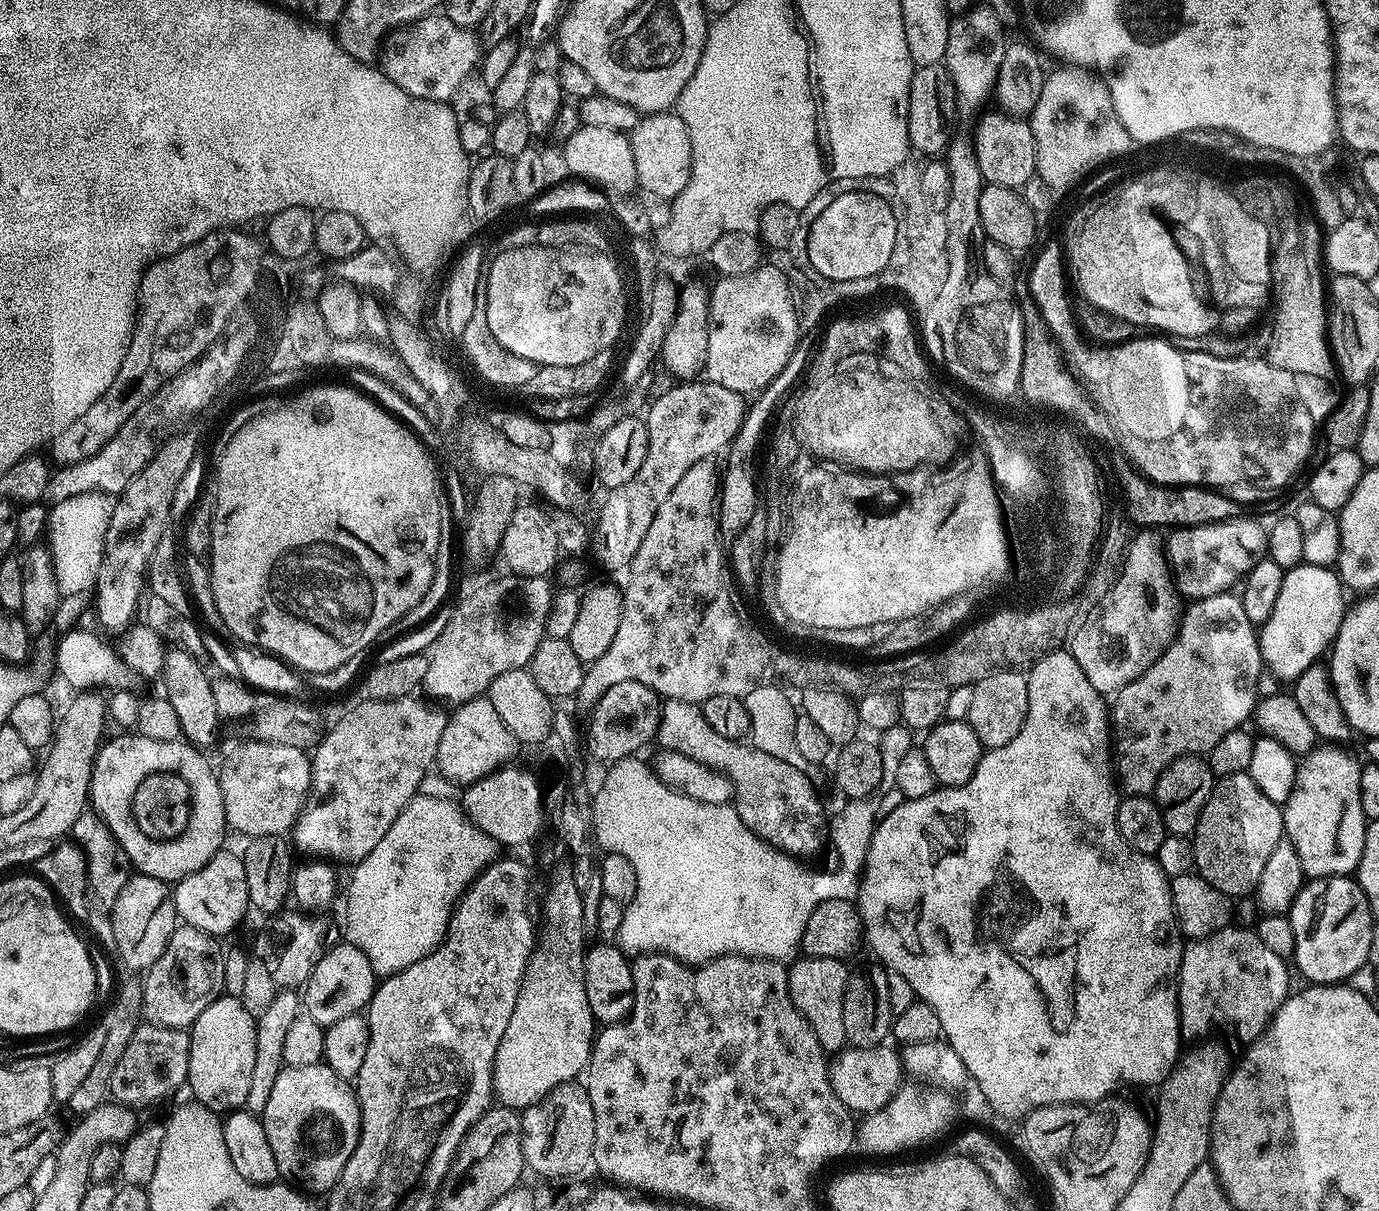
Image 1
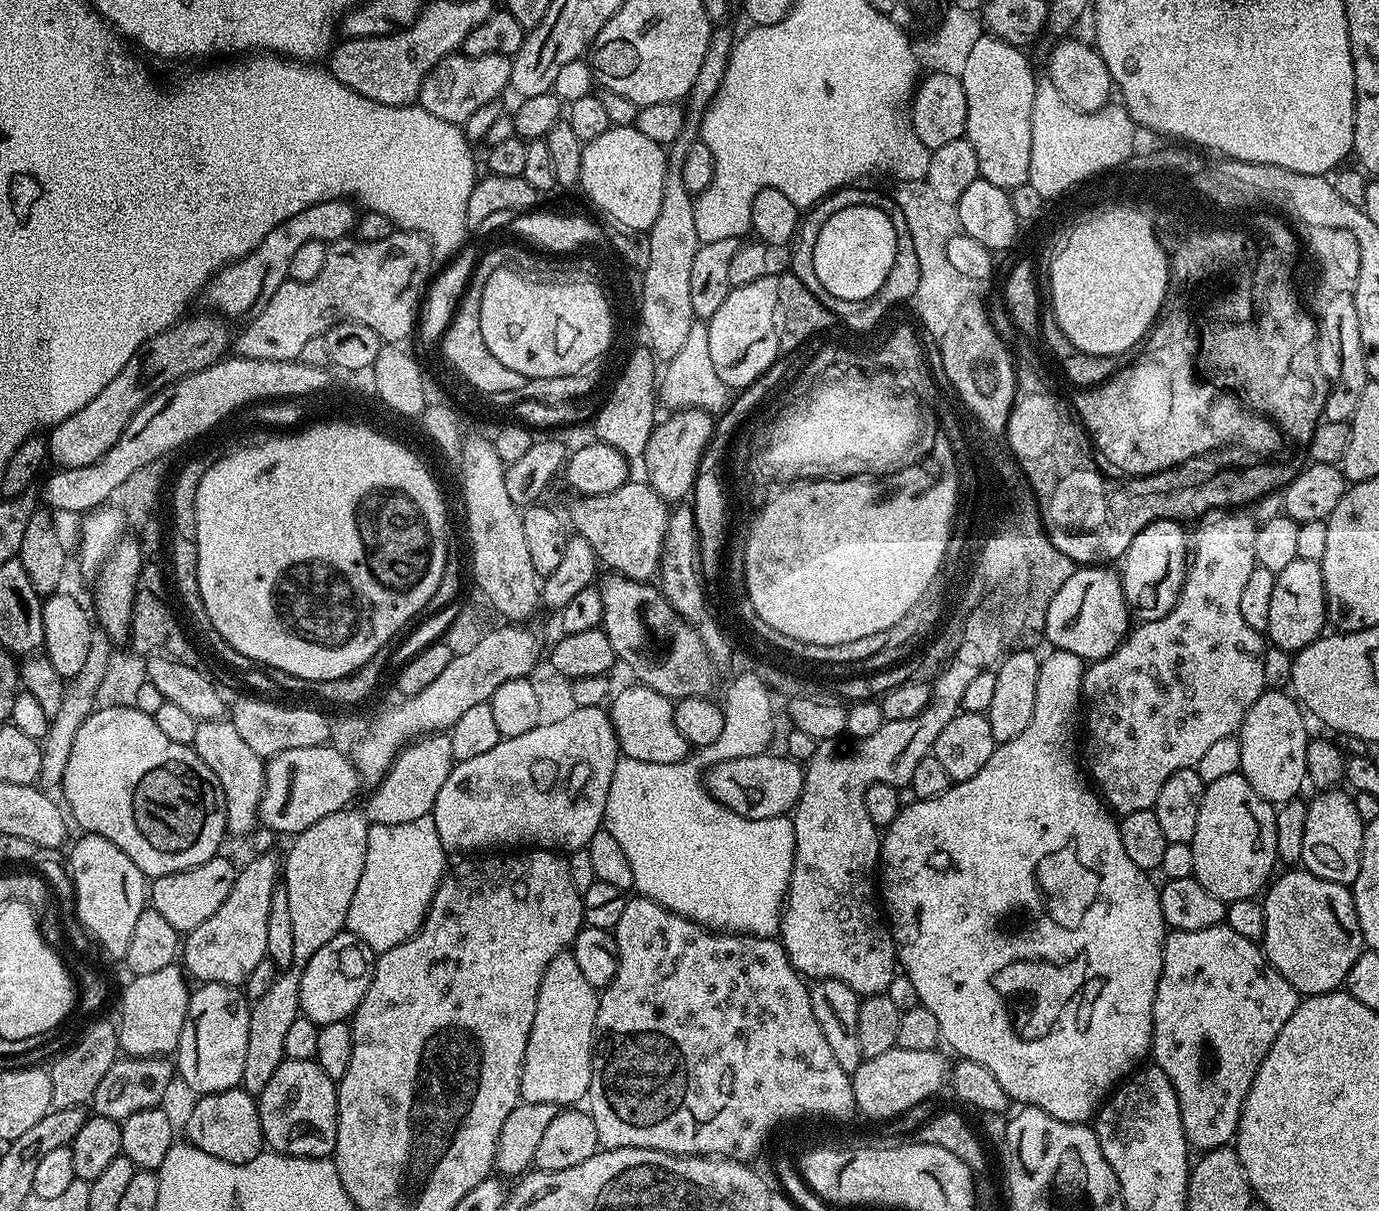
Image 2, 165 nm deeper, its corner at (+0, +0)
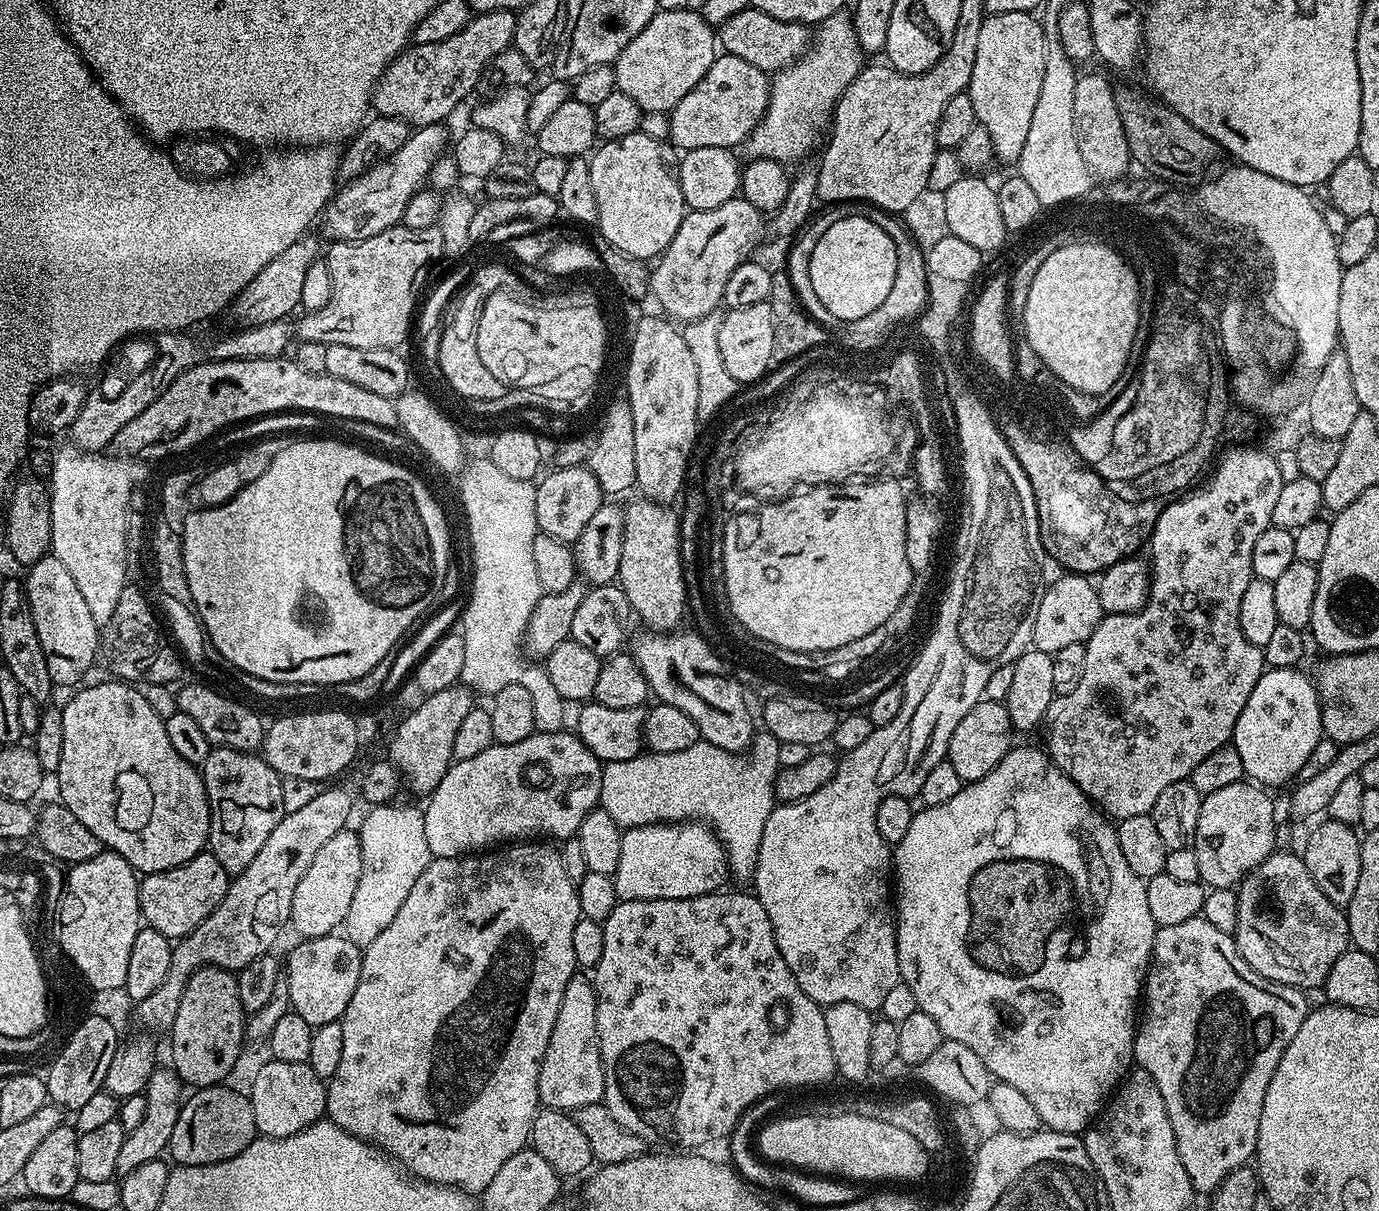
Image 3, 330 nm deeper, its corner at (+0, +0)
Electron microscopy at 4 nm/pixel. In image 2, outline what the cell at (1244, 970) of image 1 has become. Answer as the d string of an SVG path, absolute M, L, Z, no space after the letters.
M1224 924L1206 930L1169 931L1164 937L1162 974L1154 994L1152 1047L1155 1067L1170 1078L1182 1114L1182 1126L1193 1149L1225 1147L1235 1137L1236 1127L1260 1063L1272 1049L1282 1026L1296 1012L1296 987L1268 961L1255 940L1234 934Z

